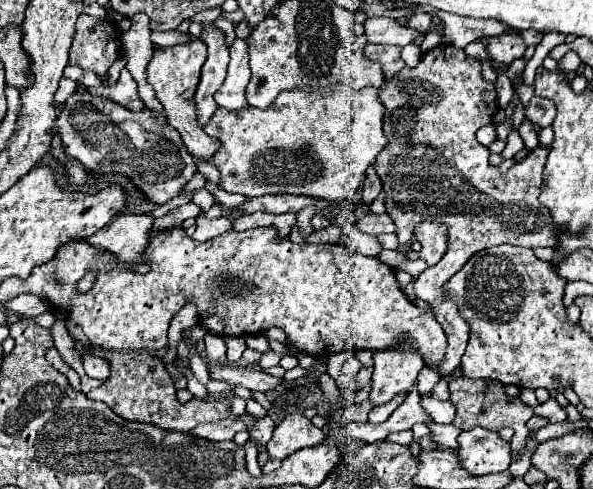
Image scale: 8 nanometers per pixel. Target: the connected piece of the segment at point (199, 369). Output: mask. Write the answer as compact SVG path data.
M184 330L184 332L182 332L182 340L186 342L186 346L188 346L188 350L190 350L190 368L192 368L194 376L196 376L202 384L210 382L208 372L206 372L206 360L198 354L198 350L196 350L196 342L188 338L188 330Z

